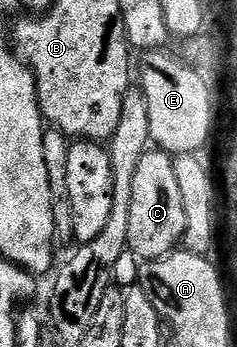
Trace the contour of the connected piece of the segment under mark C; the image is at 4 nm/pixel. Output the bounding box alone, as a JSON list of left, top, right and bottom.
[128,150,186,261]

